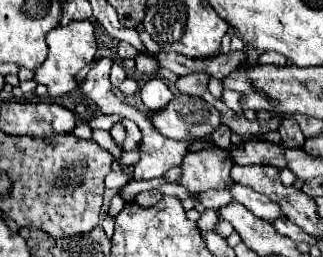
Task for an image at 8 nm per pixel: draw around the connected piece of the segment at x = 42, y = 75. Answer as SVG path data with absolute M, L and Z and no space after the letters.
M70 21L68 25L58 25L46 35L46 45L50 53L48 53L48 59L36 69L34 81L46 85L52 97L60 97L64 93L78 89L74 75L96 59L96 39L94 39L92 23L90 21Z

